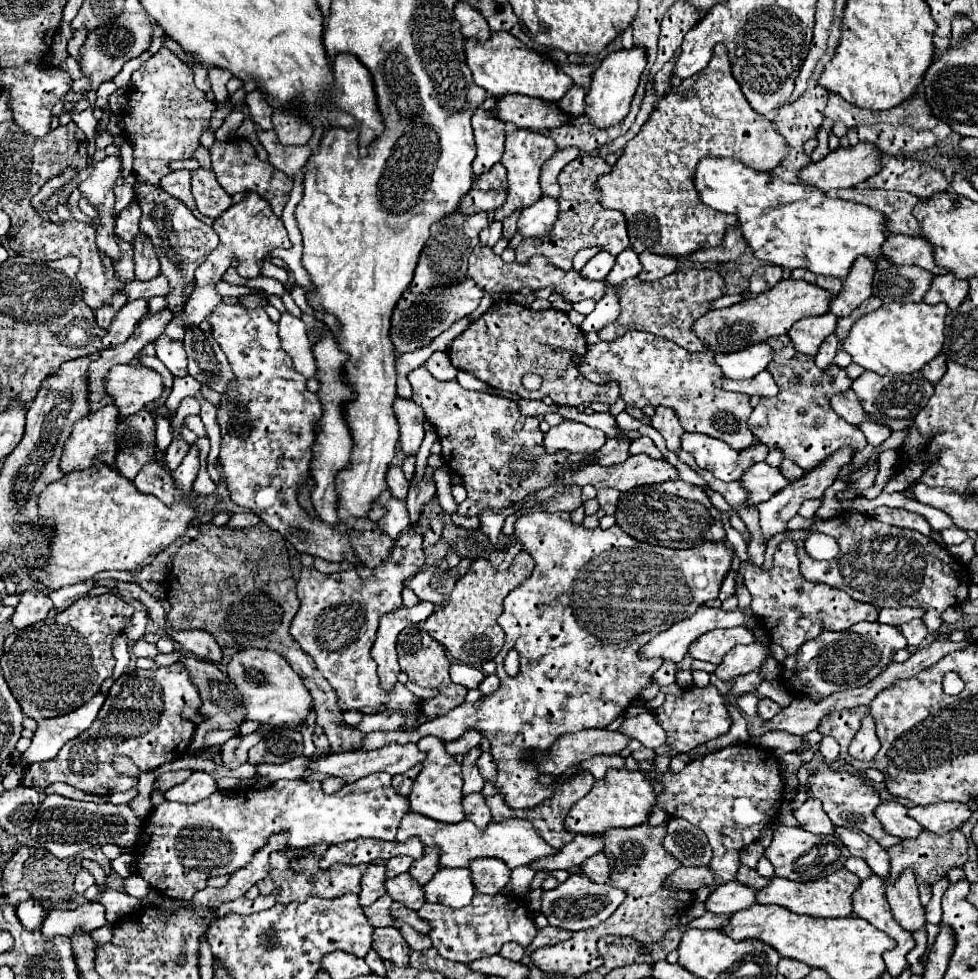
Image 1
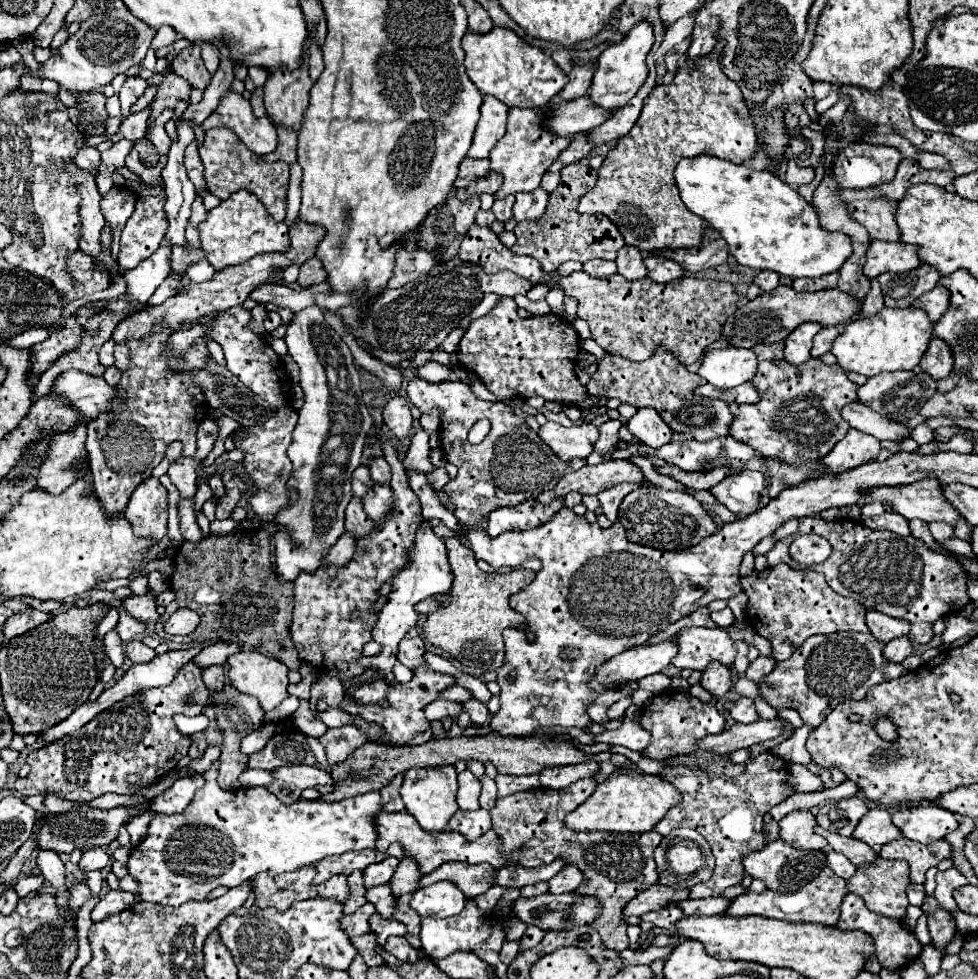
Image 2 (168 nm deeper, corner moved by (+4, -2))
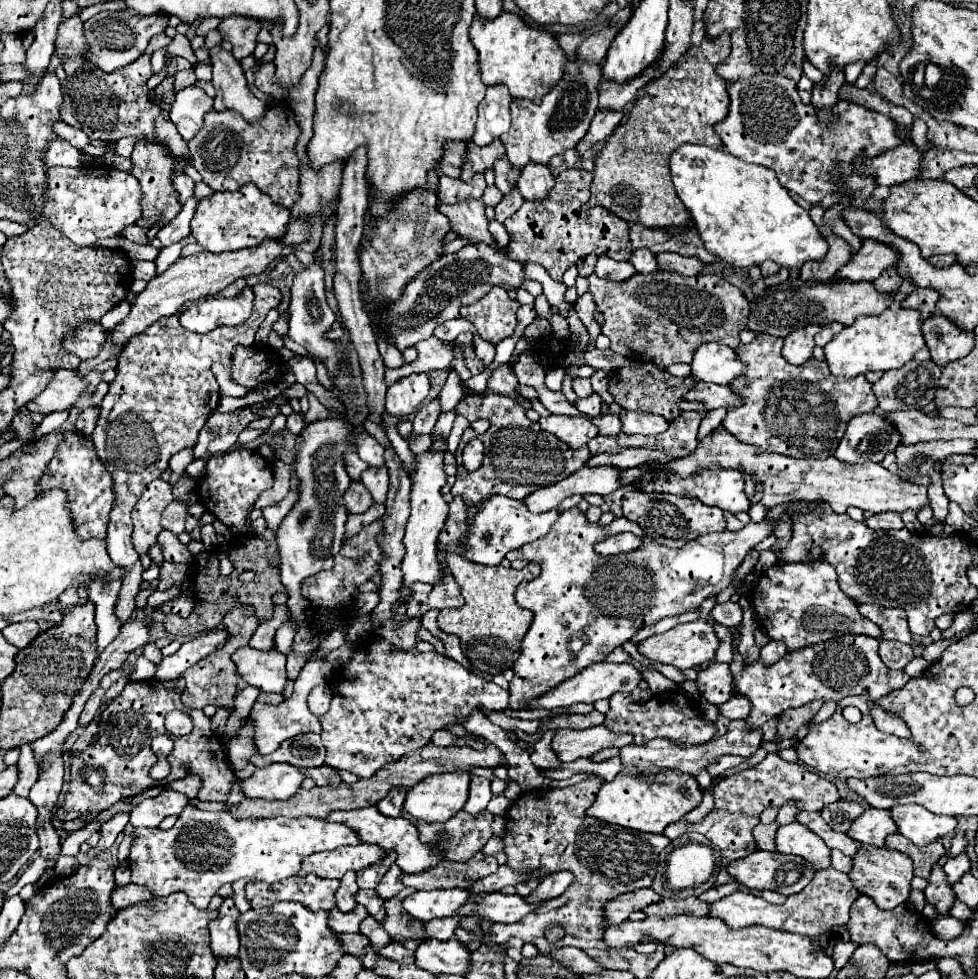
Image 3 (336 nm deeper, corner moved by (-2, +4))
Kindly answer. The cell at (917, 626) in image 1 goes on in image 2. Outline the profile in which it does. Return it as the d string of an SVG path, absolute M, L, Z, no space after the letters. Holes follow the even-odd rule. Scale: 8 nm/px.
M908 634L900 636L898 640L890 640L890 644L886 644L884 648L884 656L892 662L902 662L910 654L912 654L912 640Z

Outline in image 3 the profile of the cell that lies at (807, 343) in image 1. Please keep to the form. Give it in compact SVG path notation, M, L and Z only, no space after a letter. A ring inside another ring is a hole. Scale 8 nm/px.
M810 324L806 328L794 330L784 338L782 346L782 356L790 364L804 364L806 360L812 358L812 348L814 348L814 336L820 330L820 326Z

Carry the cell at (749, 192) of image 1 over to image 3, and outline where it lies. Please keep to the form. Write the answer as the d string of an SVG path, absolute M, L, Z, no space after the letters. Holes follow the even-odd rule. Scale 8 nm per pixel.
M682 144L670 156L670 176L678 198L688 210L694 228L698 230L698 236L704 242L704 248L710 254L718 256L722 262L734 268L748 268L748 266L758 266L764 260L772 260L780 266L792 268L792 266L802 266L808 260L816 260L816 262L824 260L828 252L828 244L824 236L814 226L808 212L790 198L784 186L780 186L772 170L766 170L764 166L748 164L744 160L736 160L732 154L728 154L722 148L714 150L708 146Z

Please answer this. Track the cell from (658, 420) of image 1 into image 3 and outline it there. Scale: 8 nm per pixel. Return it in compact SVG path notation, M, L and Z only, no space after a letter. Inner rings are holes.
M620 412L620 422L622 422L622 432L632 436L632 434L660 434L668 428L668 420L650 414L650 412Z

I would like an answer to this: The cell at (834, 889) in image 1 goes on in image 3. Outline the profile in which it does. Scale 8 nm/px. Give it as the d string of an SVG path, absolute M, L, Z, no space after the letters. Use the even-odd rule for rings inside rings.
M826 868L826 870L816 872L816 876L804 888L804 892L788 896L786 904L782 904L782 906L768 904L764 898L754 896L750 892L736 890L732 896L726 896L726 898L710 904L708 916L724 920L734 930L744 928L744 926L768 926L772 930L798 932L798 934L804 934L810 938L818 938L832 926L844 926L848 922L848 910L856 898L858 898L858 890L852 886L850 878L844 872Z

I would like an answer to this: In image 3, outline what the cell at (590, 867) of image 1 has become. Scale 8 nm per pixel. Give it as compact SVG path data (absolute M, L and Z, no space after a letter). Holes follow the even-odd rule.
M556 872L556 874L550 874L546 878L540 880L540 886L530 894L526 896L524 900L526 902L532 902L532 904L540 904L540 902L546 902L546 900L552 900L556 896L560 896L568 884L572 882L572 874L570 872Z

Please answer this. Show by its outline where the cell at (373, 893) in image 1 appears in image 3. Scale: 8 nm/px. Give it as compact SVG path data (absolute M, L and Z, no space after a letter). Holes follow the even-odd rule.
M356 872L344 874L344 878L340 880L340 888L336 890L336 908L340 912L350 912L356 906L356 900L354 900L356 892L358 892Z

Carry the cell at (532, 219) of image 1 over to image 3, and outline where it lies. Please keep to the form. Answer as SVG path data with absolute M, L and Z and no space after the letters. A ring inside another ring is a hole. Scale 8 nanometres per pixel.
M528 164L528 166L524 166L524 170L522 170L516 186L518 186L520 194L526 200L542 200L552 190L554 176L550 174L548 166Z

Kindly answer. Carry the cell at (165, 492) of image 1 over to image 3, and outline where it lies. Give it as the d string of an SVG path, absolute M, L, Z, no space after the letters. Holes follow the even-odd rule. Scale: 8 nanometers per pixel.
M158 478L156 482L150 482L144 488L132 512L134 520L132 542L138 554L146 554L156 544L156 536L162 530L160 516L170 502L172 502L172 486L168 482Z

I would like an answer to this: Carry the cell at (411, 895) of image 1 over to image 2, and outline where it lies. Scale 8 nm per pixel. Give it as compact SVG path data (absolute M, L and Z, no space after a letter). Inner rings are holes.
M380 884L380 886L374 886L366 892L366 900L370 904L376 906L376 912L384 918L390 918L396 910L396 902L398 898L390 892L390 884Z

